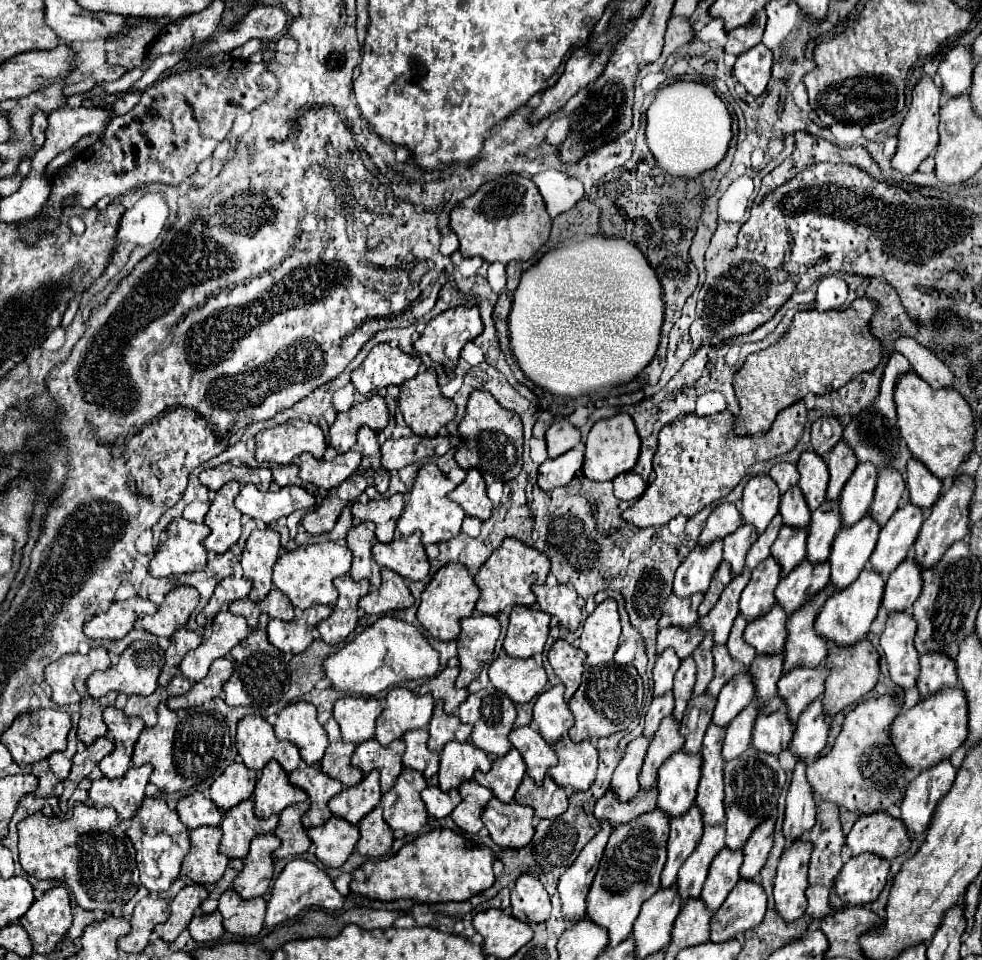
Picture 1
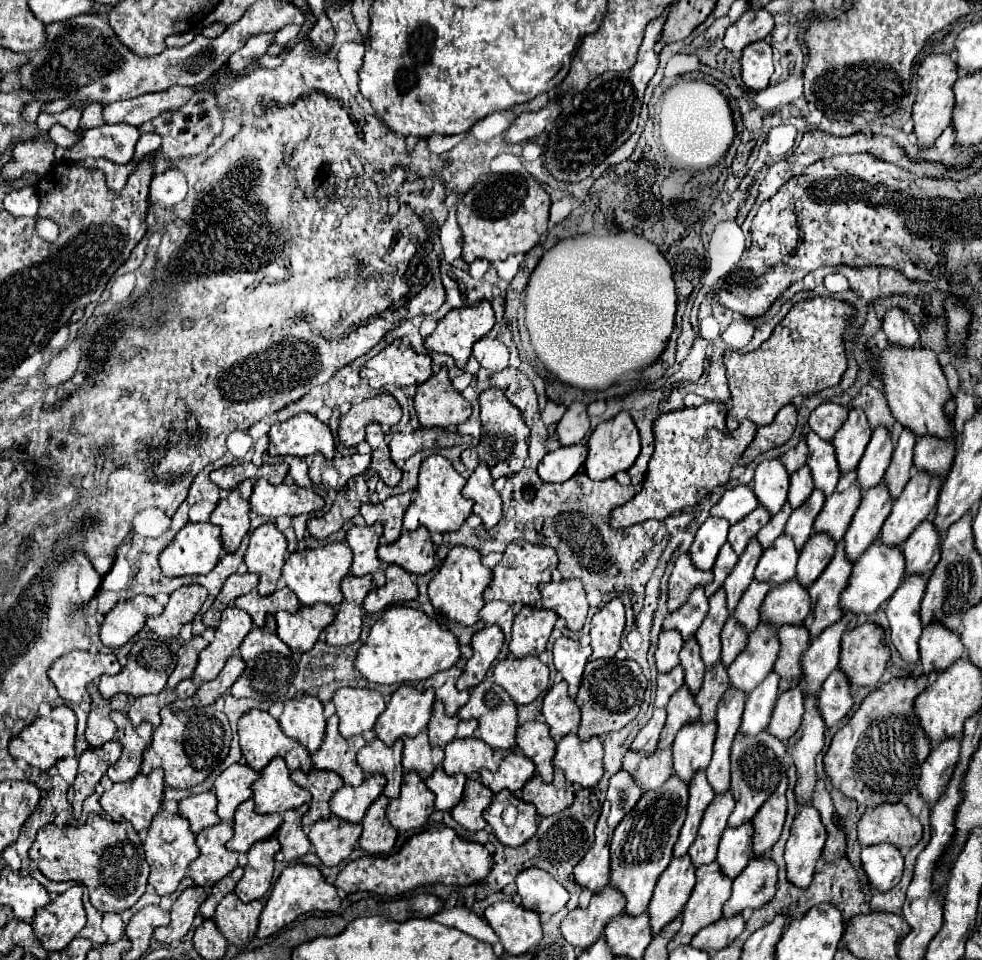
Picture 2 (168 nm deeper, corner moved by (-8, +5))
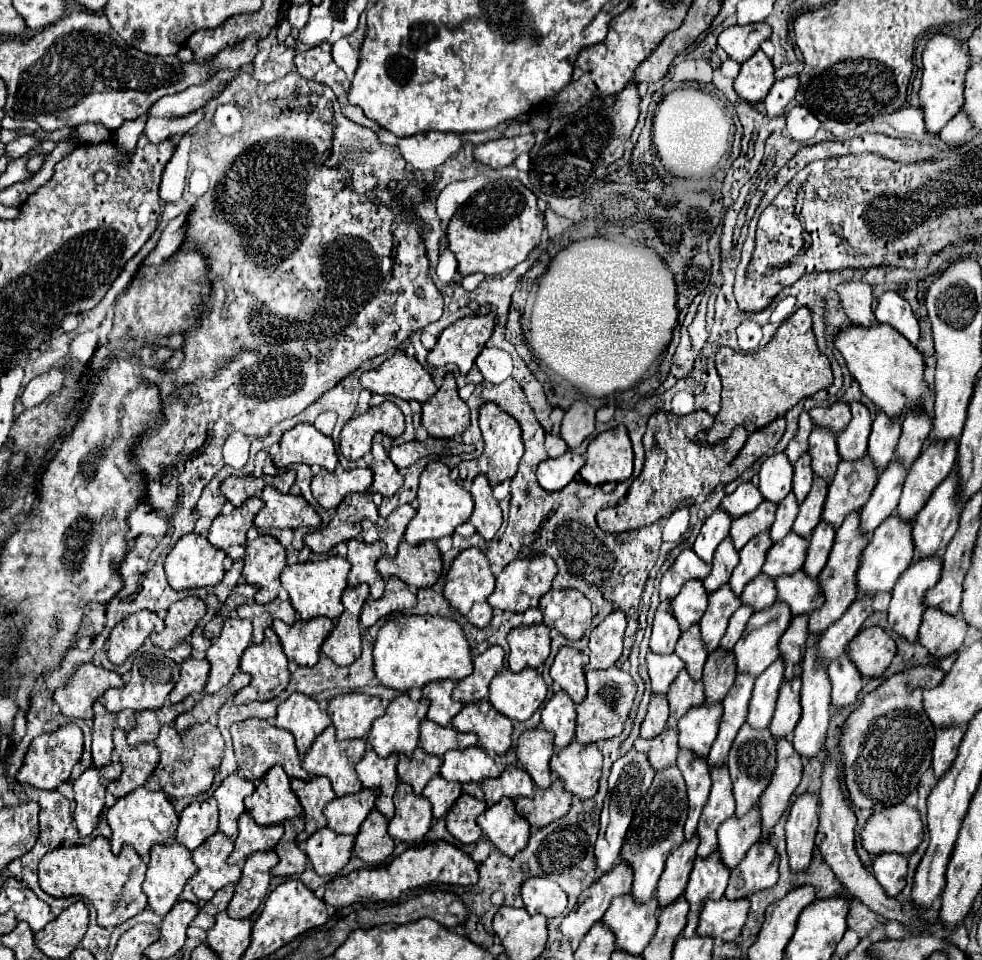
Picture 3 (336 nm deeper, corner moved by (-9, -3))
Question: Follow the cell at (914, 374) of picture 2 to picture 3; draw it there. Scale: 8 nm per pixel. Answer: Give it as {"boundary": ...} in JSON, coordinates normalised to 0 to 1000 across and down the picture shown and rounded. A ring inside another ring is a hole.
{"boundary":[[[866,338],[849,350],[849,360],[859,371],[862,381],[874,398],[878,410],[882,410],[896,427],[904,429],[904,433],[914,433],[921,425],[927,427],[933,421],[939,423],[947,415],[949,406],[941,398],[939,369],[908,340]]]}

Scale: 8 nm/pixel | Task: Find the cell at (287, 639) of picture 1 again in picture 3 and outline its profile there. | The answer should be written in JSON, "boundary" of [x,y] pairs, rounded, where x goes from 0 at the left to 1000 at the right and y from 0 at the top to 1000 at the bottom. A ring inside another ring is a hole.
{"boundary":[[[318,644],[318,646],[303,646],[297,652],[279,646],[277,654],[281,656],[289,681],[295,690],[303,694],[320,694],[326,683],[326,673],[332,667],[332,663],[338,658],[338,646],[336,644]]]}

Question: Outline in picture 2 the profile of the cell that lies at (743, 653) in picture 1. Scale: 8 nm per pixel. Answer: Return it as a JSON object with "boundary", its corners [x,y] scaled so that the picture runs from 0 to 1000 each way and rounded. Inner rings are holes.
{"boundary":[[[767,604],[765,610],[761,613],[761,617],[757,619],[757,623],[753,625],[748,638],[746,638],[746,642],[748,642],[748,644],[753,646],[753,650],[761,656],[761,660],[767,658],[767,656],[771,654],[771,650],[775,648],[775,646],[773,646],[773,631],[775,631],[777,623],[781,621],[783,613],[785,613],[783,608]]]}

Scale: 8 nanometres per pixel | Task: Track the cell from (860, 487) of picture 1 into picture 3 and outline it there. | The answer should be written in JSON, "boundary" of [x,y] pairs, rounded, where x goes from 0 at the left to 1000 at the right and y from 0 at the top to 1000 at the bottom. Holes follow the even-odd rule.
{"boundary":[[[894,427],[888,440],[888,452],[884,463],[884,473],[888,475],[894,492],[898,492],[904,485],[904,481],[910,479],[912,463],[916,456],[916,444],[919,444],[919,433],[906,435]]]}

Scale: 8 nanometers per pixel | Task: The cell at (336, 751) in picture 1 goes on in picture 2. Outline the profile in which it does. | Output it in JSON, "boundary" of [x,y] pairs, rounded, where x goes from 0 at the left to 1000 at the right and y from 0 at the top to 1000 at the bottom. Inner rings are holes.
{"boundary":[[[343,744],[333,748],[331,771],[329,771],[327,779],[321,785],[317,785],[317,792],[325,802],[343,804],[353,819],[366,819],[372,813],[372,808],[370,808],[370,802],[366,800],[362,788],[372,777],[372,769],[359,767],[353,771],[345,765],[343,756],[345,756]]]}

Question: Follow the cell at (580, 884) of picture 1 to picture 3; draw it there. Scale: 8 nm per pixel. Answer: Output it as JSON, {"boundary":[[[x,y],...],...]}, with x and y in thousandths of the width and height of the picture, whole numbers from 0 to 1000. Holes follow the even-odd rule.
{"boundary":[[[646,779],[623,796],[621,808],[619,808],[619,829],[613,844],[611,869],[607,875],[607,900],[611,908],[619,908],[623,902],[627,902],[631,883],[635,879],[635,867],[640,865],[640,858],[644,856],[648,838],[662,821],[664,810],[666,810],[666,800],[660,796],[660,788],[656,788],[656,783],[648,783]]]}

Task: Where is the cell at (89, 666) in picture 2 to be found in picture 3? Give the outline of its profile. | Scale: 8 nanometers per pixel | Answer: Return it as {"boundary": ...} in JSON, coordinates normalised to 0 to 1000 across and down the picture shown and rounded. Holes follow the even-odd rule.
{"boundary":[[[84,692],[67,717],[55,721],[55,731],[69,748],[94,748],[94,733],[110,719],[124,717],[126,710],[118,700],[112,700],[98,692]]]}

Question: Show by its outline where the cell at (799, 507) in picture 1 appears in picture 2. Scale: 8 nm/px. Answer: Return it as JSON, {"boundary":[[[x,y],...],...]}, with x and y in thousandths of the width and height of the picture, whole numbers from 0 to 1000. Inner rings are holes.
{"boundary":[[[816,485],[808,496],[805,496],[805,506],[803,506],[803,525],[808,529],[814,529],[816,525],[822,523],[822,519],[826,517],[828,513],[828,498],[826,498],[826,492],[822,485]]]}

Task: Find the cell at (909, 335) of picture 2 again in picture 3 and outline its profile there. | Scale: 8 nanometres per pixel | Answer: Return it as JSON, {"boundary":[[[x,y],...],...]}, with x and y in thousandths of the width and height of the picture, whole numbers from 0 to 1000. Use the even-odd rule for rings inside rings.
{"boundary":[[[910,302],[900,304],[894,310],[894,319],[890,323],[890,329],[894,335],[898,338],[906,338],[908,342],[912,342],[919,350],[923,350],[929,358],[935,356],[937,352],[937,344],[935,344],[935,333],[929,327],[927,317]]]}

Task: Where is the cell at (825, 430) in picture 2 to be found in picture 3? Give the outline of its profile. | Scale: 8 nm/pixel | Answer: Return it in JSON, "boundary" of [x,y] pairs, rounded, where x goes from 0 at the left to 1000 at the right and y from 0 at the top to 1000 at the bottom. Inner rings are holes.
{"boundary":[[[855,417],[855,419],[841,423],[841,425],[835,425],[835,423],[827,425],[825,433],[827,433],[827,438],[831,438],[829,440],[831,444],[843,444],[845,448],[849,448],[853,452],[866,440],[866,423]]]}

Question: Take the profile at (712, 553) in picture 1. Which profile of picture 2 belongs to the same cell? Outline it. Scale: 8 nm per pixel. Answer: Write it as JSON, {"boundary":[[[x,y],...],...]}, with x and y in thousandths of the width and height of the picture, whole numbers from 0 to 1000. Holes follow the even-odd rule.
{"boundary":[[[720,540],[718,546],[710,552],[710,558],[704,567],[702,579],[712,594],[726,594],[732,571],[740,565],[742,544],[736,540]]]}

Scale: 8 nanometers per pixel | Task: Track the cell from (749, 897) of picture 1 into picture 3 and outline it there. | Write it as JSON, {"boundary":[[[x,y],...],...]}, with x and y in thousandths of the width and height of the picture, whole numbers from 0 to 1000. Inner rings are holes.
{"boundary":[[[772,875],[760,888],[758,896],[743,906],[743,917],[737,933],[741,938],[760,935],[770,927],[786,925],[792,919],[792,890],[784,875]]]}

